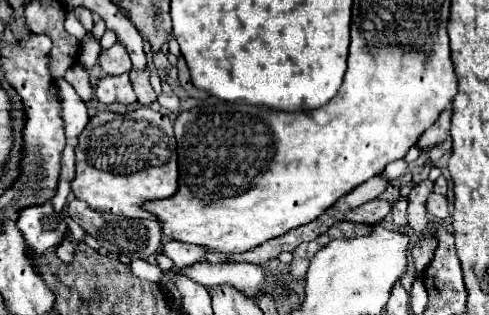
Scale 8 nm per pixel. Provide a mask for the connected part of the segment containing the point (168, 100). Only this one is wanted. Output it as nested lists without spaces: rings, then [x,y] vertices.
[[[162,92],[159,96],[157,101],[160,105],[171,112],[178,112],[180,110],[180,100],[174,94],[167,94]]]

